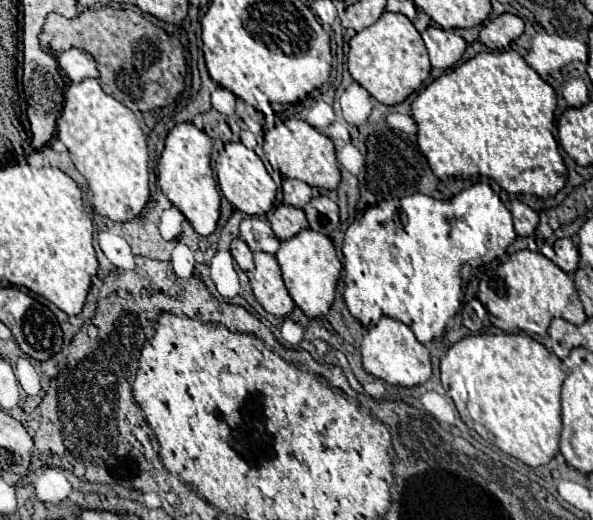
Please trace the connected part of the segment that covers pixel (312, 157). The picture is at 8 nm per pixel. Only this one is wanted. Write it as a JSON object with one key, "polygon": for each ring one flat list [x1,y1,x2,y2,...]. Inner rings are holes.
{"polygon":[[258,110,263,113,265,117,265,156,269,162,273,162,275,158,275,166,277,170,285,176,285,178,297,178,307,182,309,186,317,186,317,188,327,188,327,190,335,190,337,184,341,182,341,172,335,160,335,146,333,142,317,132,311,124,307,124,305,120,285,120,285,122,275,122,276,113,271,110],[275,122,275,126,274,126],[271,129,271,130,270,130]]}

